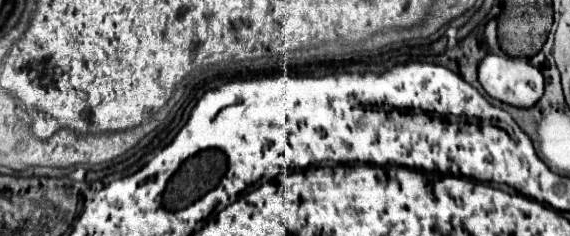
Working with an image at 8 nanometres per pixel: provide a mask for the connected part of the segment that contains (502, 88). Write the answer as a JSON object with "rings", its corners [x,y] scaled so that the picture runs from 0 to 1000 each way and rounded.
{"rings":[[[854,233],[840,267],[840,352],[847,360],[851,394],[872,428],[882,428],[900,453],[935,453],[949,403],[953,403],[953,318],[942,284],[918,250],[900,250],[900,242],[872,242],[872,233]]]}

